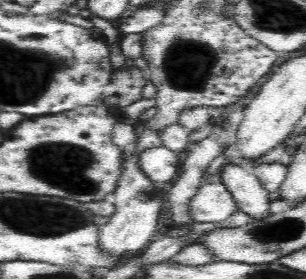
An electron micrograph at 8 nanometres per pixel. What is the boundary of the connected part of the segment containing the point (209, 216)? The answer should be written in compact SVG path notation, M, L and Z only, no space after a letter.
M203 182L190 199L189 213L193 222L222 222L238 212L238 204L221 182Z

